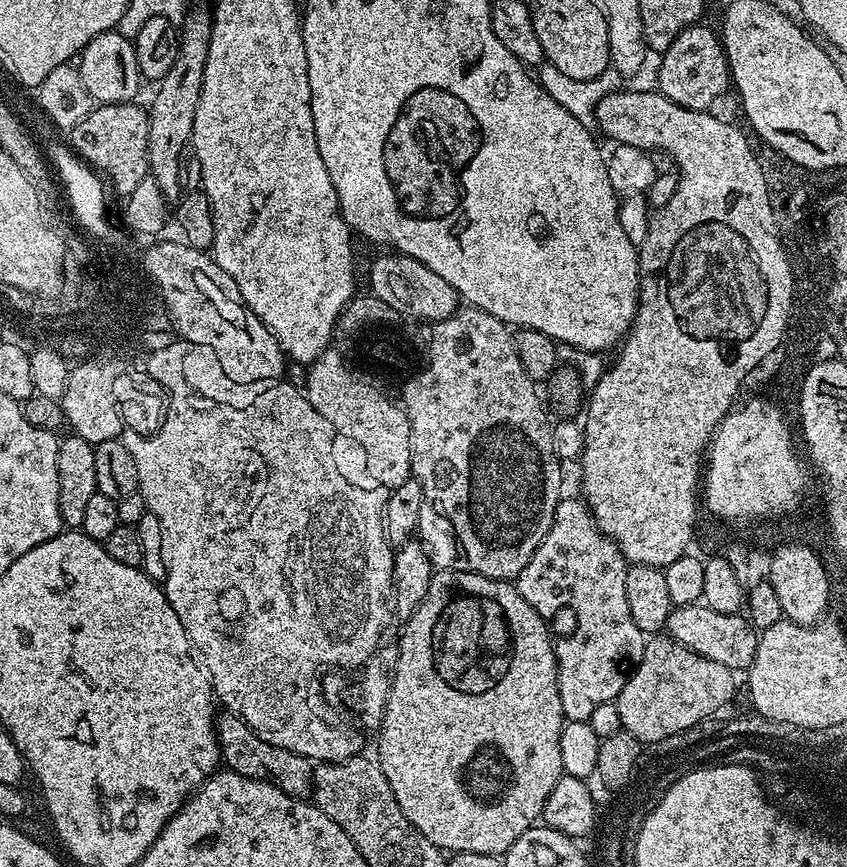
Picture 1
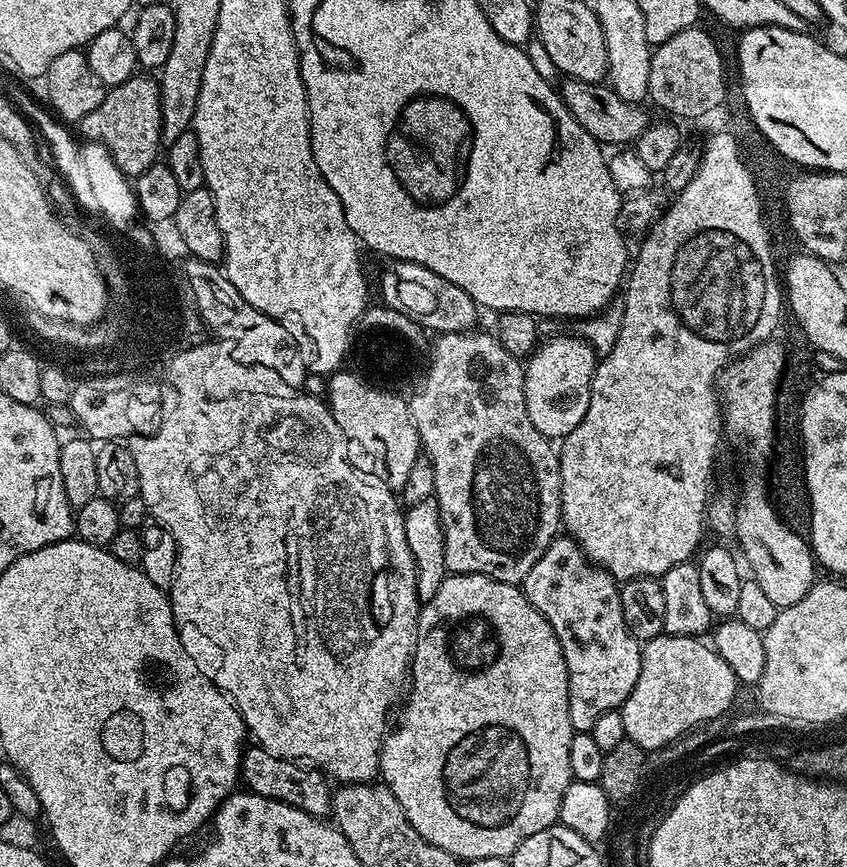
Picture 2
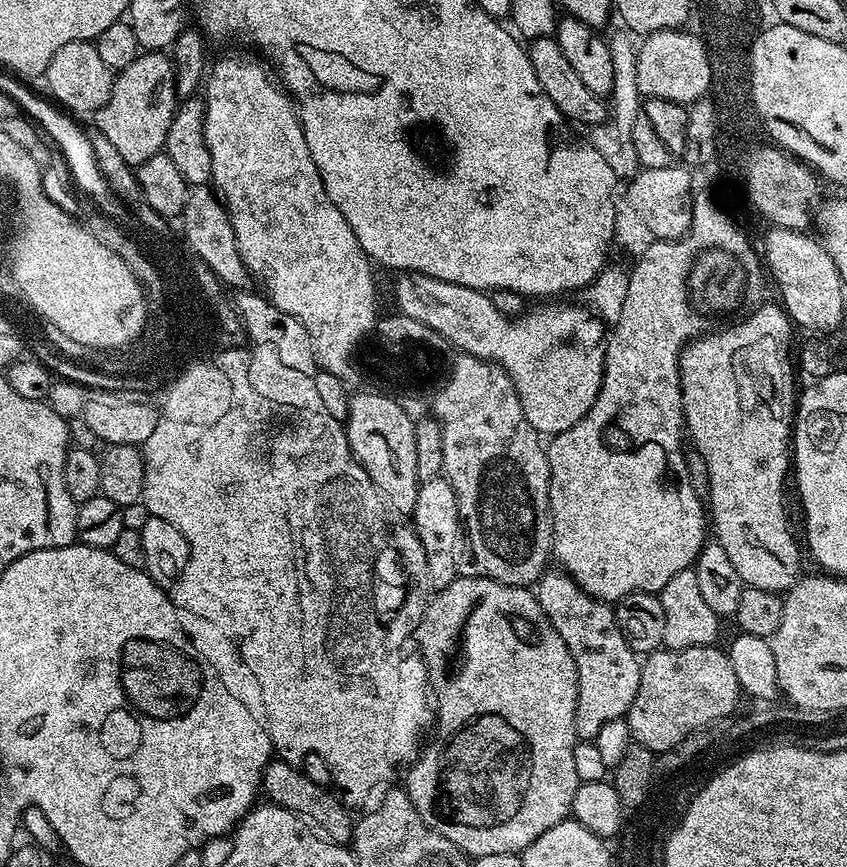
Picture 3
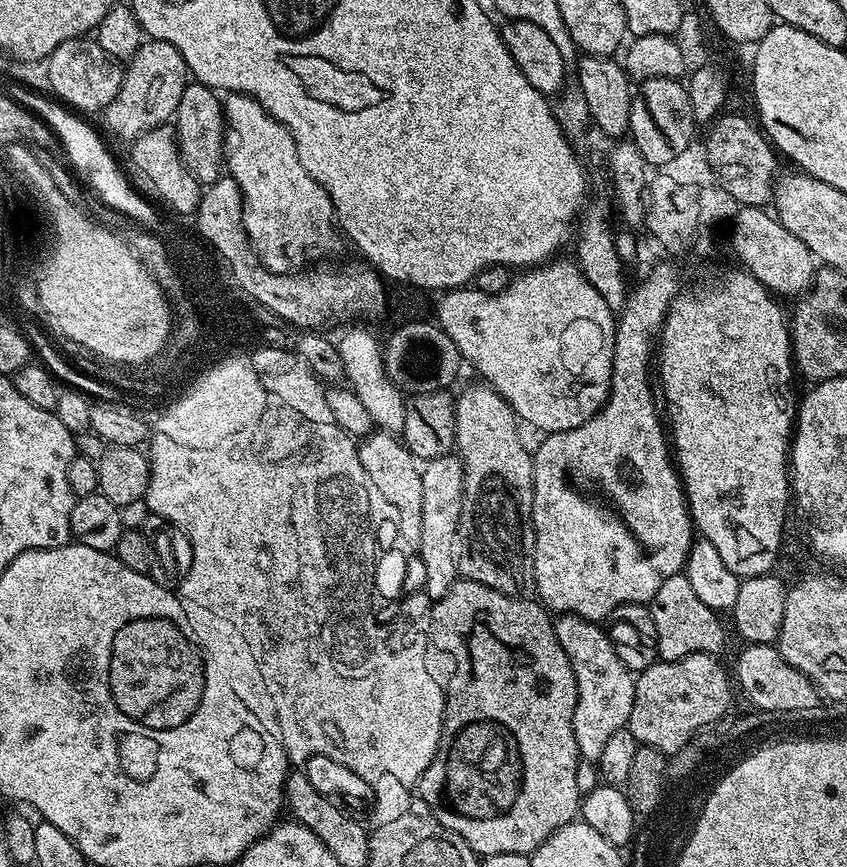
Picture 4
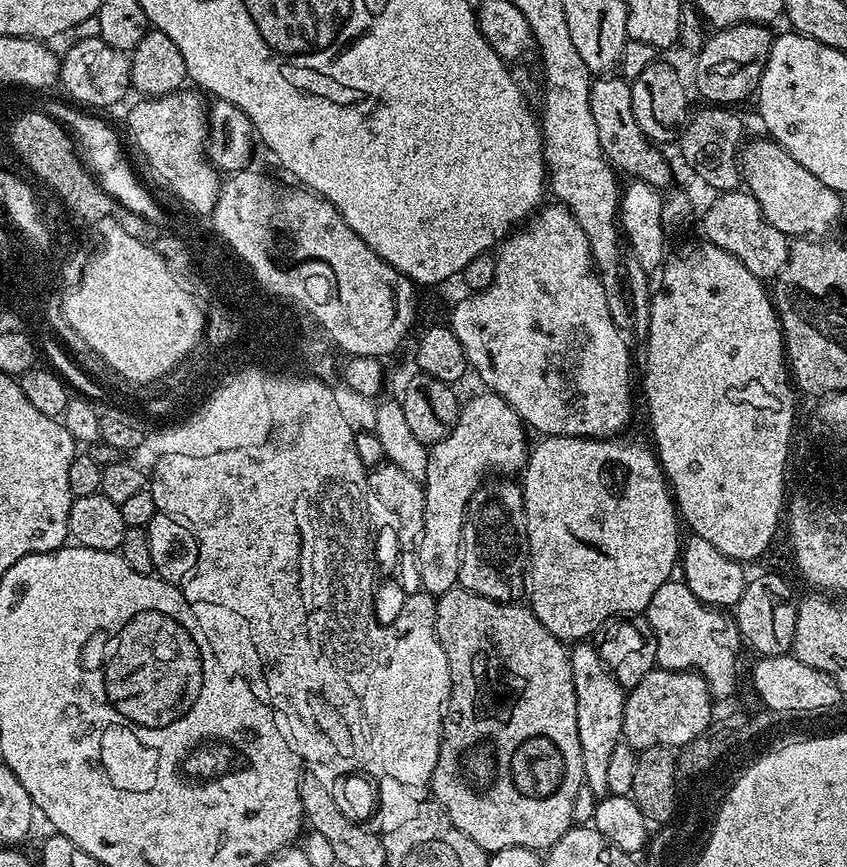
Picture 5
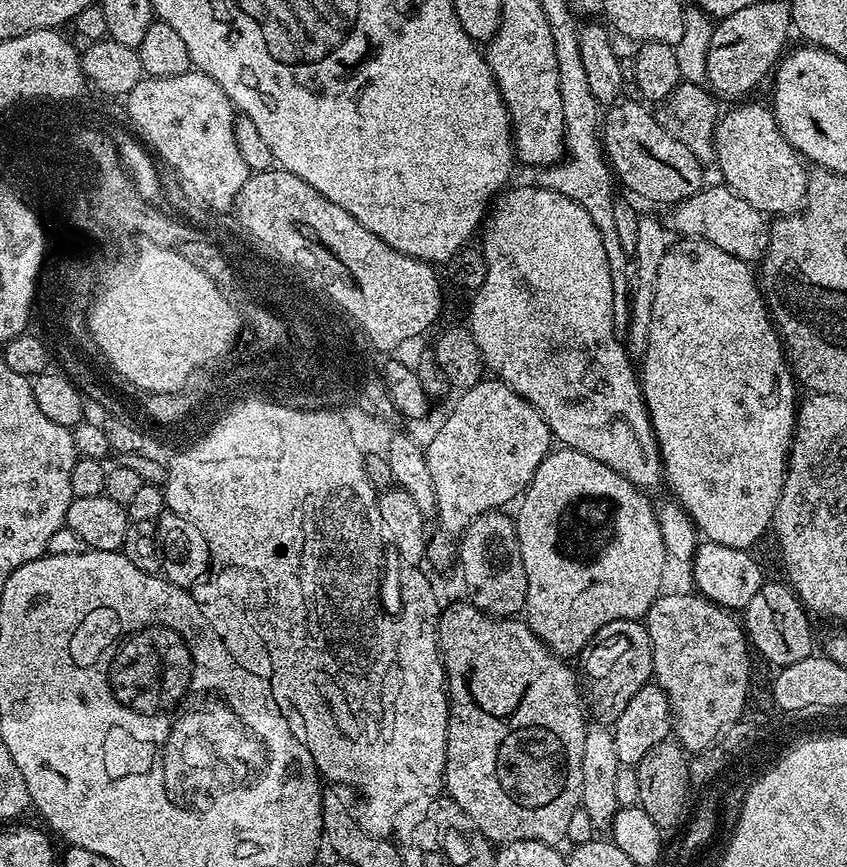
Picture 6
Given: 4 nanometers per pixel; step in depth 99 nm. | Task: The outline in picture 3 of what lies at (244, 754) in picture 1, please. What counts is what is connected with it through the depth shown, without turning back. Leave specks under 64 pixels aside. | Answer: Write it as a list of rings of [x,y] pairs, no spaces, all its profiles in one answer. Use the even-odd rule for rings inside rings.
[[[283,758],[269,760],[262,773],[262,792],[271,803],[296,813],[313,829],[319,830],[335,844],[347,845],[352,838],[353,817],[343,799],[335,791],[327,792],[316,780],[311,780],[304,772],[299,772],[295,763]]]

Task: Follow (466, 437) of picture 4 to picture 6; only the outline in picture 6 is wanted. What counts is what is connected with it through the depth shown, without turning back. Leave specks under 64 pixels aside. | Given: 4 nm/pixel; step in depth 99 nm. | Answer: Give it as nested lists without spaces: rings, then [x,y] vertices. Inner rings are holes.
[[[507,511],[484,512],[470,522],[464,535],[458,540],[458,568],[468,587],[467,599],[478,610],[490,616],[516,618],[525,611],[528,593],[526,566],[522,562],[522,550],[518,546],[516,521]]]

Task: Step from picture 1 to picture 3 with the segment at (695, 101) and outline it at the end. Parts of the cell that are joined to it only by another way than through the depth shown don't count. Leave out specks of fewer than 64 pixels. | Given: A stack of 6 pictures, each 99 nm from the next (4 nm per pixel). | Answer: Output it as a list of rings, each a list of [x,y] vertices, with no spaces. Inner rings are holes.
[[[662,30],[650,32],[639,41],[636,50],[638,90],[644,98],[666,98],[685,106],[709,95],[712,86],[710,58],[706,46],[687,30]]]

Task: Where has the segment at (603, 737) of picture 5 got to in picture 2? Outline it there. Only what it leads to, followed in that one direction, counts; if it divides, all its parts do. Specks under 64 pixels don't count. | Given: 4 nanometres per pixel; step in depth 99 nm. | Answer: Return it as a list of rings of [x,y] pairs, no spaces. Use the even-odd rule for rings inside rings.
[[[560,534],[550,542],[542,558],[538,558],[534,566],[530,566],[530,574],[526,574],[522,591],[525,598],[544,615],[546,622],[550,622],[564,651],[568,671],[568,705],[573,733],[591,732],[594,722],[598,722],[602,714],[617,711],[623,706],[626,698],[630,698],[630,690],[634,690],[634,682],[638,682],[642,644],[641,641],[632,637],[626,626],[618,581],[604,568],[592,563],[571,536]]]

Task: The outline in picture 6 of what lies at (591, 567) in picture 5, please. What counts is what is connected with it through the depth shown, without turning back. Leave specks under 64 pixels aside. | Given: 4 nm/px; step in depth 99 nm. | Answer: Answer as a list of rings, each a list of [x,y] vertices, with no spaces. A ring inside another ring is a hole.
[[[560,446],[534,470],[534,478],[519,497],[519,504],[514,519],[528,583],[526,623],[554,655],[579,657],[602,626],[615,620],[647,617],[650,606],[661,595],[662,566],[668,556],[649,493],[635,488],[622,474],[598,462],[598,458]]]

